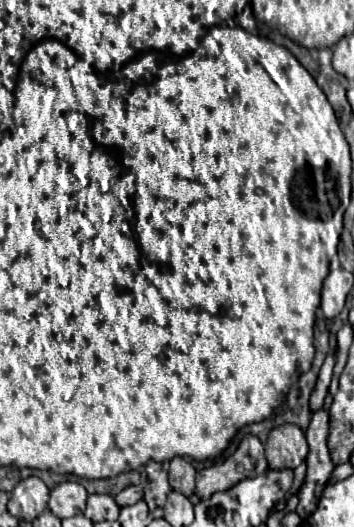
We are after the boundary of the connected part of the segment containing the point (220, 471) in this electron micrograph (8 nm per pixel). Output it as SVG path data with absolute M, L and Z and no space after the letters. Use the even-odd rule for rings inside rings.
M249 434L241 440L237 452L223 464L215 464L197 472L197 494L199 498L211 498L211 494L235 486L239 480L255 478L267 470L263 456L263 444L257 436Z

